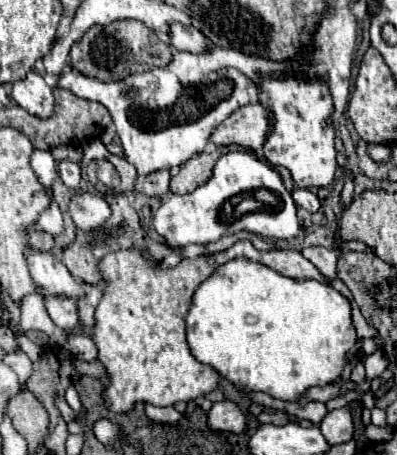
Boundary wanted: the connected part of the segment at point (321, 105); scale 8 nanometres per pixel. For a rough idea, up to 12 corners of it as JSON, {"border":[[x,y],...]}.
{"border":[[266,80],[264,156],[298,188],[336,174],[332,100],[322,80]]}

